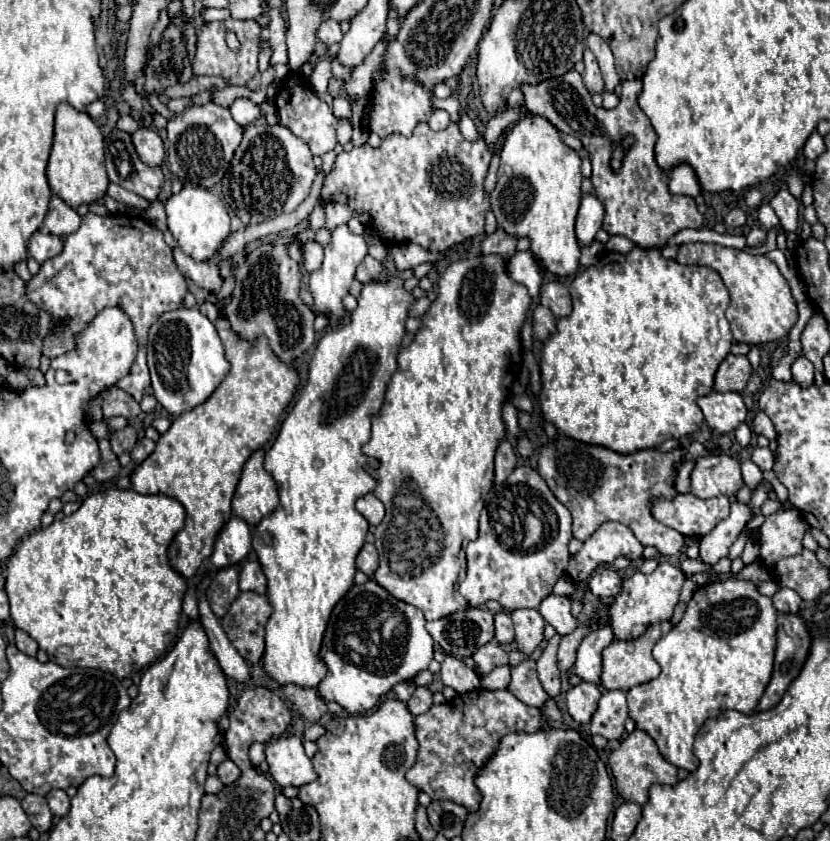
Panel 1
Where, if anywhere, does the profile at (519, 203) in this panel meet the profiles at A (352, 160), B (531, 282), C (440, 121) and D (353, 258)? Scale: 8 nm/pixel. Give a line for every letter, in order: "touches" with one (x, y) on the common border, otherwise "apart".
A: touches (489, 202)
B: touches (536, 259)
C: apart
D: apart

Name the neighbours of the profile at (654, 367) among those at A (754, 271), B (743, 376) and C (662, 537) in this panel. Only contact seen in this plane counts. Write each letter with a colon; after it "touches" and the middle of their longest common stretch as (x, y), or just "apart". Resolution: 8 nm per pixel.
A: touches (722, 283)
B: touches (716, 370)
C: touches (604, 446)

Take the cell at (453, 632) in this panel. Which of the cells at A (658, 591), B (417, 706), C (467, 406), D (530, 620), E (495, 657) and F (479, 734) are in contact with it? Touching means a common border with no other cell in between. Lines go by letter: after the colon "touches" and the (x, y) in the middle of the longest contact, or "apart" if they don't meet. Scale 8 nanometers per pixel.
A: apart
B: apart
C: touches (446, 615)
D: apart
E: touches (481, 647)
F: apart

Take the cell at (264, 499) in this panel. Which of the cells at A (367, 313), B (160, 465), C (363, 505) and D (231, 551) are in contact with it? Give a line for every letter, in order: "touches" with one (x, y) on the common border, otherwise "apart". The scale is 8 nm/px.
A: touches (276, 488)
B: touches (240, 476)
C: apart
D: touches (242, 519)

